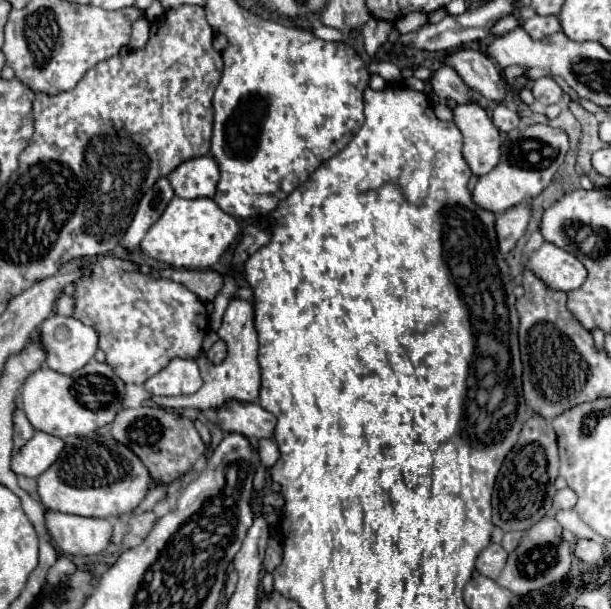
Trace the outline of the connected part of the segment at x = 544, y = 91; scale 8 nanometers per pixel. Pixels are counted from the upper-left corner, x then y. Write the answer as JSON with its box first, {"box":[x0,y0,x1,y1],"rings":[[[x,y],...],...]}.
{"box":[533,76,563,106],"rings":[[[543,76],[543,78],[535,80],[535,84],[533,84],[533,96],[543,106],[549,106],[549,104],[559,102],[561,100],[561,94],[563,94],[563,90],[561,90],[561,86],[553,78]]]}

